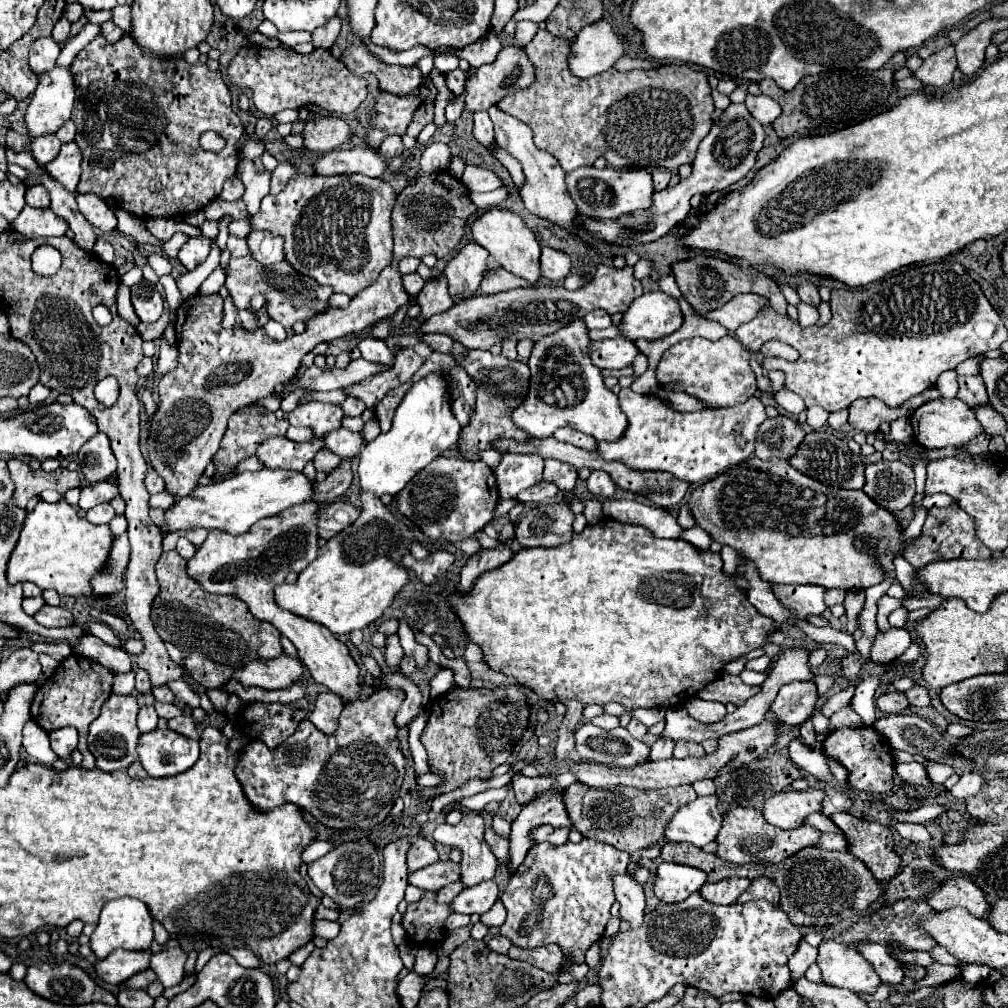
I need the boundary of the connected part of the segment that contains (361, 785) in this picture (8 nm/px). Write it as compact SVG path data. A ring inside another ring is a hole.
M383 688L375 690L365 700L353 700L345 704L341 712L339 728L333 734L323 734L313 722L301 720L297 730L275 750L267 748L261 740L249 742L239 752L237 764L237 780L241 780L245 788L245 796L249 796L251 804L261 812L273 810L285 802L297 804L303 812L313 814L315 820L323 822L329 828L349 828L349 830L367 830L385 822L395 800L399 798L399 790L405 778L405 758L401 746L397 742L395 714L405 700L405 692L399 688Z

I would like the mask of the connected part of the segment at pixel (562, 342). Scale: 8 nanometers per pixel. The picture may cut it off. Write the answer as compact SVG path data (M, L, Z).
M583 320L569 322L557 332L543 336L541 340L535 342L531 358L527 362L531 368L529 394L511 414L517 428L525 430L531 438L549 438L561 426L573 426L593 436L595 440L615 440L615 436L621 436L621 432L625 432L625 414L617 404L617 396L603 384L601 368L597 368L591 362L591 344L593 340L589 338L589 328Z

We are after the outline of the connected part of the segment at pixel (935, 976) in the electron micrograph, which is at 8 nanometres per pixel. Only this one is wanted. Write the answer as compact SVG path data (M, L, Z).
M934 963L926 969L926 975L923 980L917 982L919 988L923 986L935 986L935 984L945 984L955 980L955 978L961 978L961 972L957 966L943 966L940 963Z

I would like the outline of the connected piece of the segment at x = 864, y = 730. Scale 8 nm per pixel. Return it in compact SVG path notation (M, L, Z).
M871 726L859 728L837 728L827 734L823 740L823 754L833 758L841 766L849 770L849 786L855 790L865 792L889 792L893 788L893 772L895 772L895 758L891 756L891 746L883 734L879 734Z

